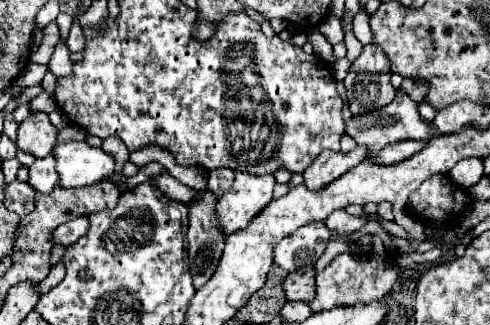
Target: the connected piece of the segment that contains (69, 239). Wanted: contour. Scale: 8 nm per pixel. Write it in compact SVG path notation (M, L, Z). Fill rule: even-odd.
M79 216L79 218L71 220L71 222L65 222L63 226L57 226L57 230L53 234L53 240L55 240L55 244L71 246L83 234L87 234L87 226L89 226L89 218L87 216Z

